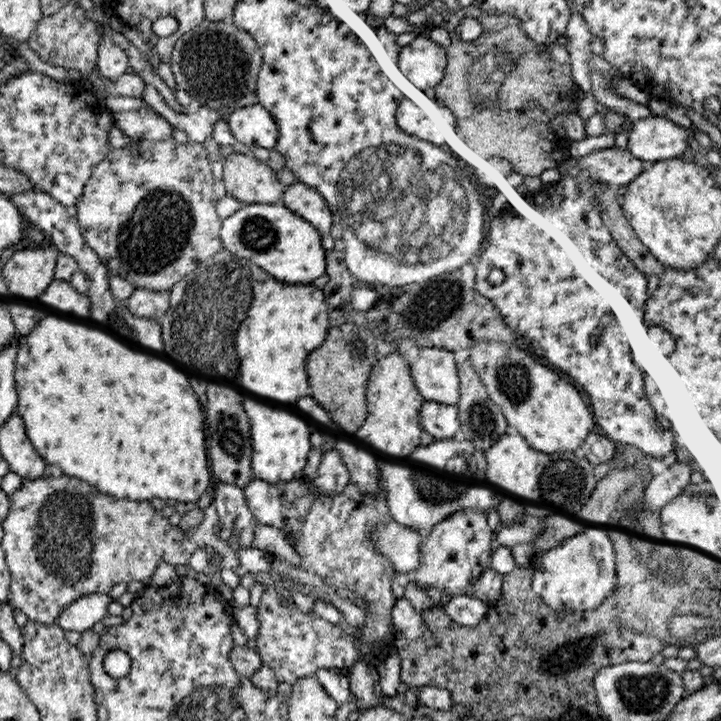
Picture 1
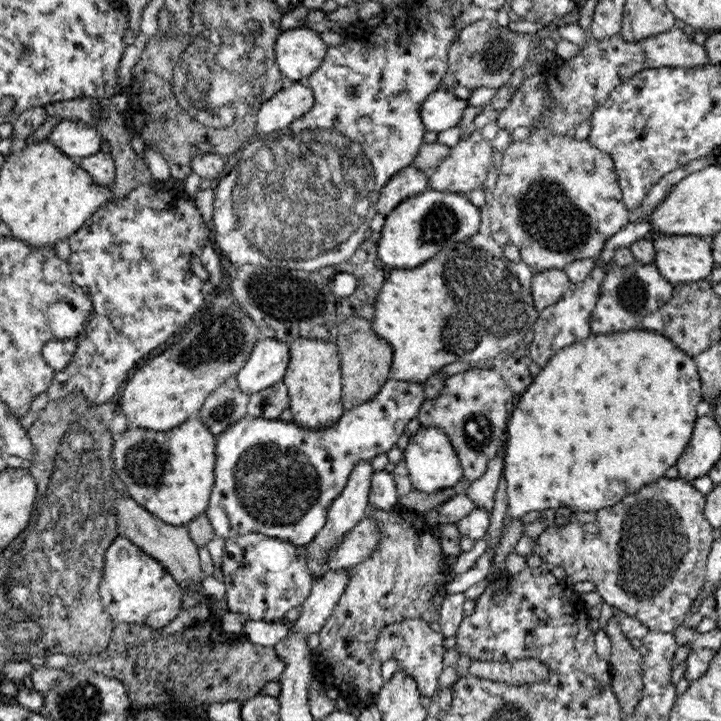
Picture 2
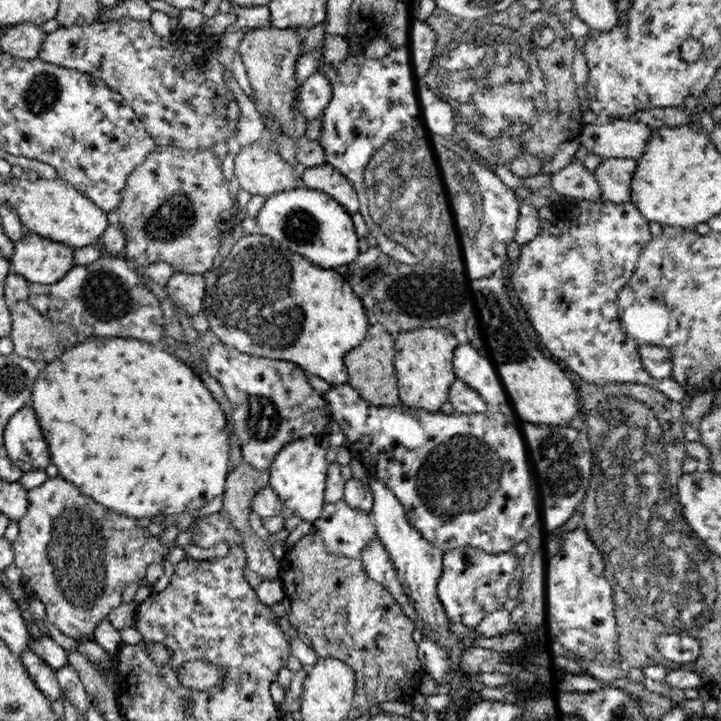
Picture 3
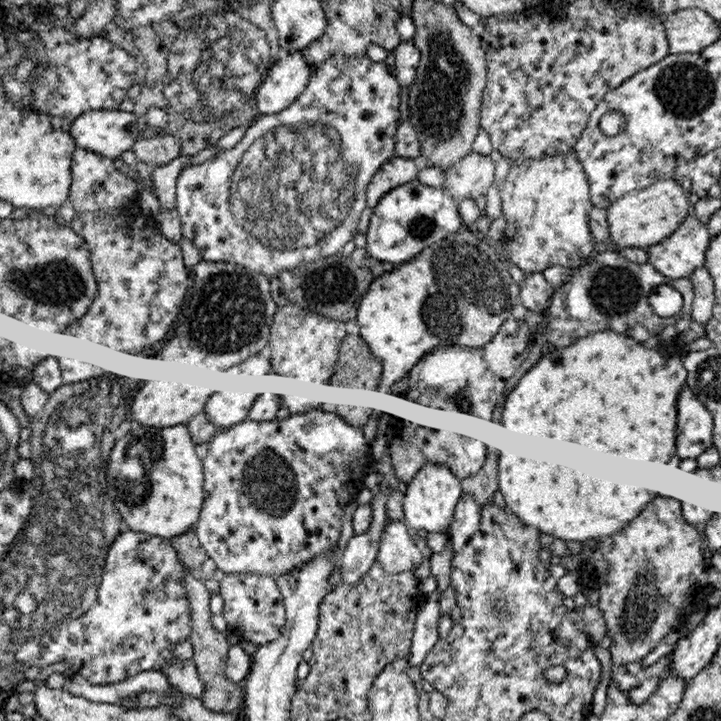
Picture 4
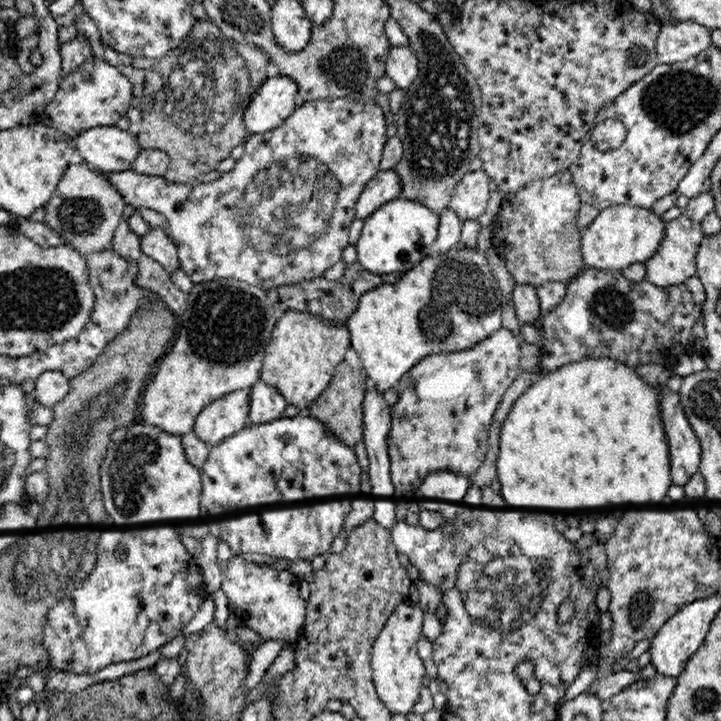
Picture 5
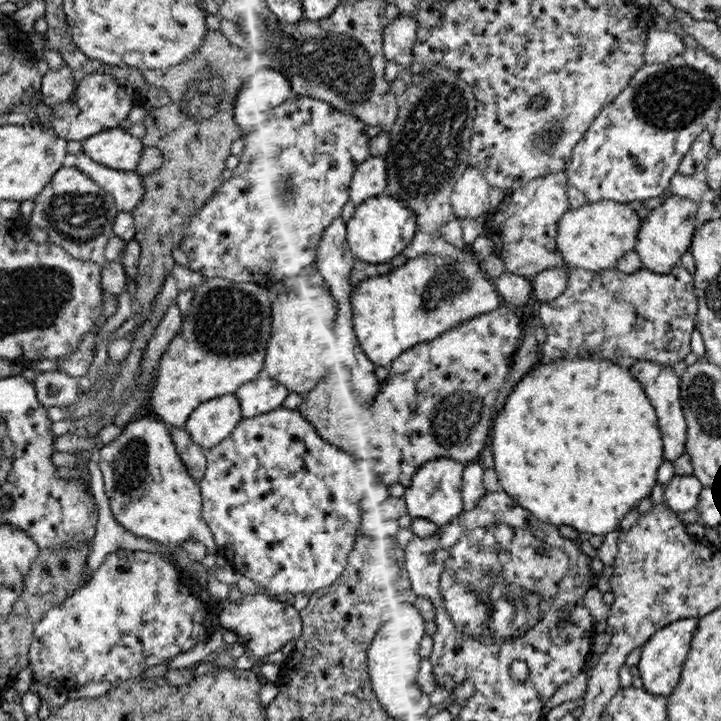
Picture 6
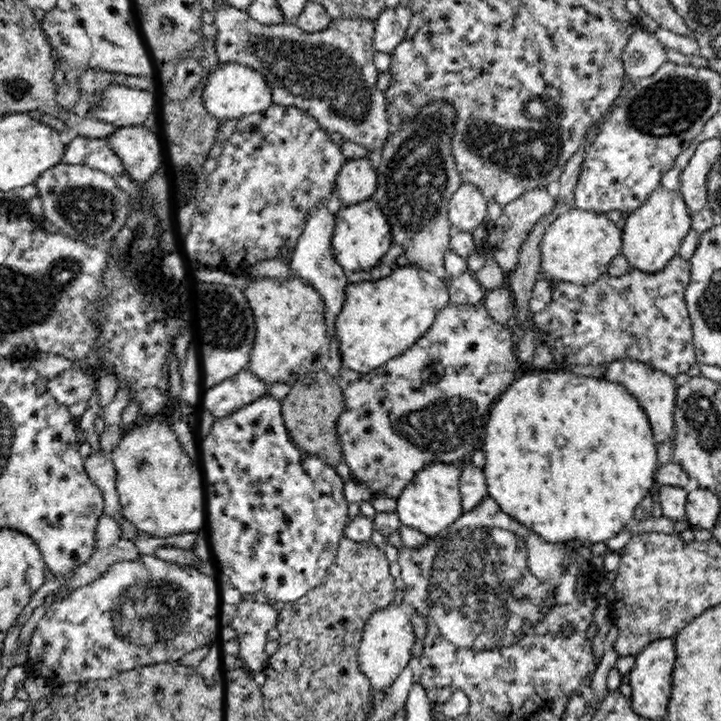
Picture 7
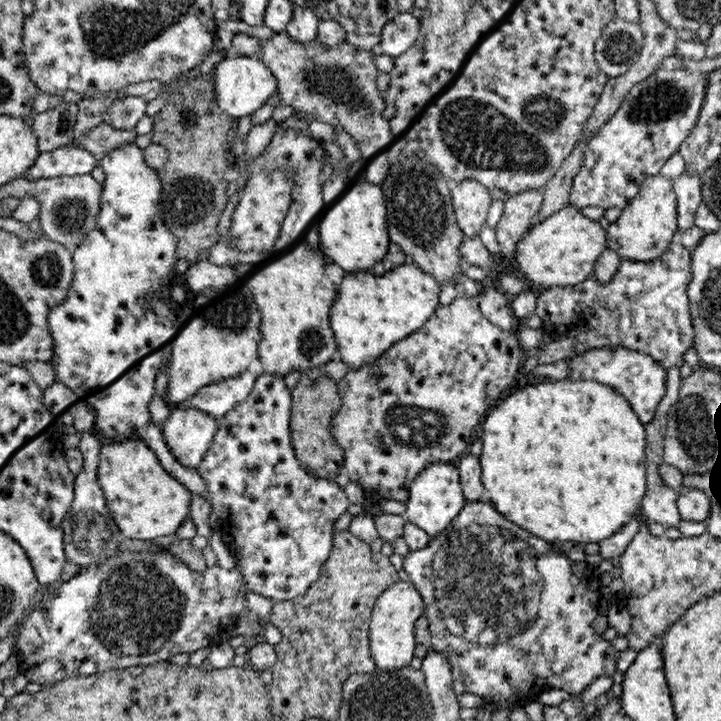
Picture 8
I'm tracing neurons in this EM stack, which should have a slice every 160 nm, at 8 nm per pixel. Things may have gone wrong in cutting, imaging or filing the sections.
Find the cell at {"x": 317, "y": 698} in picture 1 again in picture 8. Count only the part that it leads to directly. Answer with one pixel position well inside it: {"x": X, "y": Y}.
{"x": 392, "y": 641}

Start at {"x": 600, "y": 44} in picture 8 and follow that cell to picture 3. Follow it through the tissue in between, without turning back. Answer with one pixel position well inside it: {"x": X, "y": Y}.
{"x": 22, "y": 41}

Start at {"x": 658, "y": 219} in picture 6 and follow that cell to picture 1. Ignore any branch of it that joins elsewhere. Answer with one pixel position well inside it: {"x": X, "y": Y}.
{"x": 29, "y": 271}

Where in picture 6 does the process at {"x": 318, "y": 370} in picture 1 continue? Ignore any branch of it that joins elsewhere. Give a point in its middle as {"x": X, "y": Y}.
{"x": 333, "y": 407}

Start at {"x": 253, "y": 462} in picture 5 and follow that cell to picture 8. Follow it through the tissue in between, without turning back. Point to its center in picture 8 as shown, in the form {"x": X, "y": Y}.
{"x": 278, "y": 520}

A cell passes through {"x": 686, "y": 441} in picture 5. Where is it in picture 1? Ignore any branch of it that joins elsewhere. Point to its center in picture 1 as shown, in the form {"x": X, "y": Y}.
{"x": 20, "y": 458}

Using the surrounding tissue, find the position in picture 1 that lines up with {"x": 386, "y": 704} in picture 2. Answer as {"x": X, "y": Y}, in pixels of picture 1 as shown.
{"x": 330, "y": 702}

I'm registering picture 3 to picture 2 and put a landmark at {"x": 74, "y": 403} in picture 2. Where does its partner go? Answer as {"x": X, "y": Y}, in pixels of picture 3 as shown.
{"x": 634, "y": 405}

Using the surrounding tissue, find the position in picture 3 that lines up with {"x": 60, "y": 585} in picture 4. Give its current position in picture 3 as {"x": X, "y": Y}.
{"x": 650, "y": 582}

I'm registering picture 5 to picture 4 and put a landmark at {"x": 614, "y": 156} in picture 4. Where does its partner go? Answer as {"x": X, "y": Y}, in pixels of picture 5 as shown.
{"x": 613, "y": 165}

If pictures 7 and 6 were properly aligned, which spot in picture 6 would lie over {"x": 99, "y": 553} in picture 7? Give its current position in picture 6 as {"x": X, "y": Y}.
{"x": 90, "y": 560}

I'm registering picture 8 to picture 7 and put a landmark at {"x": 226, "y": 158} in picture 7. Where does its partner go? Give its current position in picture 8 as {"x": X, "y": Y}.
{"x": 248, "y": 165}

